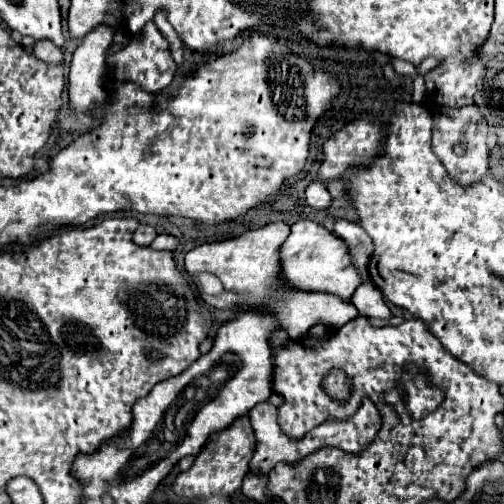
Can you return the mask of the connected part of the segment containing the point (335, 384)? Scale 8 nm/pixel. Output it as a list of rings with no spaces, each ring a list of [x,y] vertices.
[[[332,372],[328,378],[326,378],[326,384],[324,384],[326,392],[330,392],[330,396],[334,396],[336,400],[344,400],[348,396],[348,390],[350,386],[346,384],[346,376],[342,376],[340,372]]]

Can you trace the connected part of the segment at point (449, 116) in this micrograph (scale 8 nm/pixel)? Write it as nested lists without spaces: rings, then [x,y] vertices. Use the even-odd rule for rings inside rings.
[[[464,106],[464,108],[444,108],[434,114],[432,130],[432,150],[446,166],[448,176],[460,184],[470,186],[480,182],[480,178],[488,170],[488,122],[480,110],[480,106]]]

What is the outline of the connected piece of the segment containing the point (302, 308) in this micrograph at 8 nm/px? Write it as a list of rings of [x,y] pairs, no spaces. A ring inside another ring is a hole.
[[[270,222],[262,228],[256,228],[252,232],[246,232],[238,238],[222,240],[222,242],[206,242],[196,246],[194,250],[186,252],[184,258],[184,268],[188,276],[192,278],[194,284],[198,284],[198,272],[212,272],[216,274],[224,288],[226,288],[226,302],[220,302],[220,298],[214,296],[204,296],[204,302],[214,306],[214,308],[228,308],[228,310],[238,310],[238,308],[266,308],[276,318],[280,320],[280,326],[294,338],[302,338],[308,334],[308,330],[322,322],[328,326],[344,326],[346,322],[354,320],[358,316],[358,310],[354,304],[338,300],[336,296],[330,294],[304,294],[304,292],[286,292],[282,284],[278,282],[278,248],[282,242],[288,238],[290,226],[284,222]],[[236,294],[236,296],[228,296]]]

